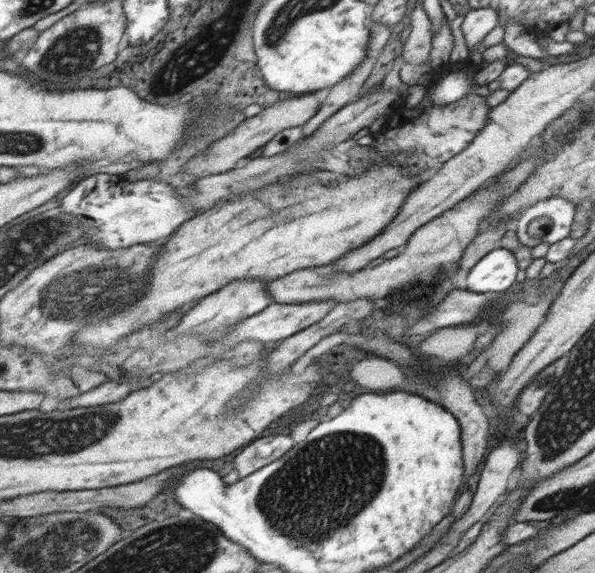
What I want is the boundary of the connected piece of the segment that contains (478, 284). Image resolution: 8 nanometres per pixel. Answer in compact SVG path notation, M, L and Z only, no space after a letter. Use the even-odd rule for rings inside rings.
M492 249L467 273L466 289L475 293L499 293L515 283L518 264L514 254L507 249Z

